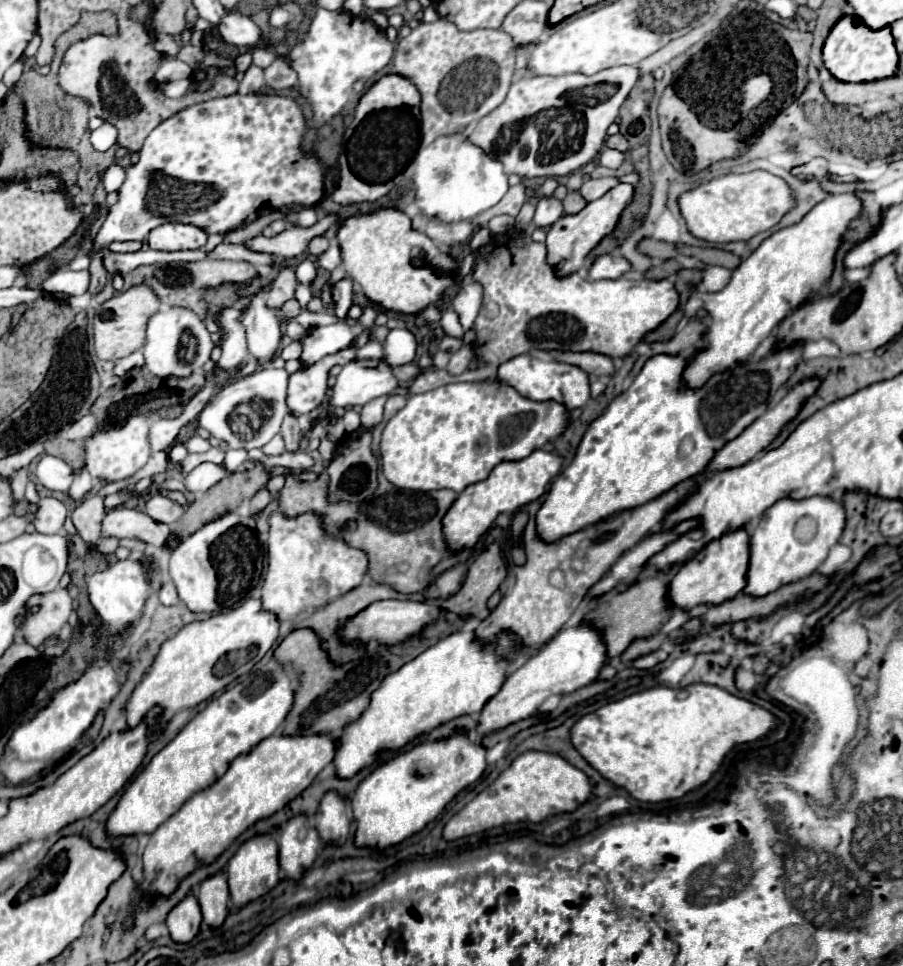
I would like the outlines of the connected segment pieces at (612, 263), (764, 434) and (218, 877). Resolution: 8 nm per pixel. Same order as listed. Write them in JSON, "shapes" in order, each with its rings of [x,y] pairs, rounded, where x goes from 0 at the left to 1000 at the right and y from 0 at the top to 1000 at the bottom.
{"shapes":[[[[671,262],[671,264],[664,264],[662,268],[658,268],[658,272],[651,278],[651,287],[656,291],[684,289],[687,285],[691,285],[693,278],[695,278],[695,272],[691,266],[687,266],[684,262]]],[[[895,390],[895,392],[884,394],[884,396],[875,403],[875,407],[870,407],[859,419],[855,419],[855,423],[850,423],[844,432],[839,432],[837,436],[833,436],[815,454],[806,457],[806,459],[788,473],[788,477],[784,479],[784,486],[788,486],[788,488],[804,488],[804,486],[822,483],[824,479],[828,479],[831,475],[835,475],[839,469],[844,469],[844,467],[864,450],[864,446],[866,446],[875,436],[879,436],[879,432],[884,432],[884,423],[888,423],[888,419],[906,405],[908,396],[910,396],[908,390]]],[[[241,902],[235,908],[228,908],[221,914],[221,924],[219,924],[219,933],[224,939],[224,949],[226,955],[230,955],[233,960],[244,960],[246,953],[252,947],[252,912],[248,902]]]]}

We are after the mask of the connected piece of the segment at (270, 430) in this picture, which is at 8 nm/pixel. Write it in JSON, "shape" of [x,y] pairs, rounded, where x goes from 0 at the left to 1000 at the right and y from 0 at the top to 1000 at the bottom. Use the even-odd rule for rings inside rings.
{"shape":[[[306,367],[290,384],[283,384],[275,390],[268,390],[246,401],[244,407],[237,409],[219,430],[219,440],[239,454],[252,457],[257,465],[292,463],[310,446],[310,438],[319,428],[317,421],[319,386],[316,376],[317,374]],[[295,399],[303,399],[303,407],[299,407]]]}

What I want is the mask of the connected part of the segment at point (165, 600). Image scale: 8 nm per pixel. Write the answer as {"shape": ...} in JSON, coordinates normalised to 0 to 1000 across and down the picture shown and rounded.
{"shape":[[[188,599],[182,601],[175,618],[177,618],[177,624],[179,624],[179,626],[195,626],[195,624],[199,622],[199,620],[197,620],[197,614],[195,614],[195,608],[193,608],[193,604],[190,604]]]}

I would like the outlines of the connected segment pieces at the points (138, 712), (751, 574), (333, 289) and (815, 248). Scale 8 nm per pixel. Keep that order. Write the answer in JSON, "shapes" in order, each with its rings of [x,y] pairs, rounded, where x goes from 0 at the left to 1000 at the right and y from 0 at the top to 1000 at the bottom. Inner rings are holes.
{"shapes":[[[[281,618],[272,620],[268,626],[255,630],[255,633],[239,635],[233,641],[206,647],[190,661],[179,666],[179,672],[177,672],[171,688],[166,690],[166,695],[162,697],[157,707],[146,717],[142,732],[140,732],[142,753],[151,753],[171,730],[177,730],[182,734],[179,744],[188,746],[197,736],[202,736],[206,732],[215,732],[215,730],[233,724],[233,719],[241,717],[252,707],[257,707],[261,701],[277,695],[281,690],[281,686],[286,686],[301,672],[308,657],[310,657],[308,639],[299,633],[292,633],[290,622],[281,620]],[[277,670],[283,670],[283,678],[272,688],[264,690],[257,699],[248,699],[248,701],[237,699],[237,688],[244,680],[248,680],[255,674],[277,672]]],[[[904,512],[893,517],[875,517],[868,514],[859,519],[839,539],[831,554],[831,587],[828,587],[828,604],[824,614],[835,618],[859,612],[870,604],[879,604],[888,597],[895,597],[904,591],[904,587],[917,577],[921,564],[928,562],[937,543],[937,529],[932,519],[921,512]],[[888,535],[897,535],[904,541],[904,554],[895,560],[888,560],[879,554],[879,546]]],[[[381,287],[372,293],[365,295],[365,305],[368,305],[368,314],[370,314],[370,324],[374,330],[383,330],[385,328],[385,320],[390,316],[390,305],[392,305],[392,291]]],[[[935,200],[915,204],[897,216],[888,229],[855,241],[831,266],[822,268],[811,283],[811,291],[800,301],[780,305],[780,320],[788,336],[782,345],[780,363],[775,363],[757,384],[762,401],[777,401],[788,386],[826,374],[859,334],[904,305],[906,297],[921,283],[924,262],[937,233],[950,220],[952,206],[948,202]]]]}

